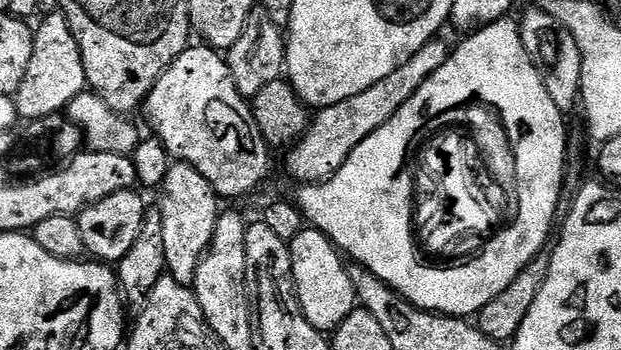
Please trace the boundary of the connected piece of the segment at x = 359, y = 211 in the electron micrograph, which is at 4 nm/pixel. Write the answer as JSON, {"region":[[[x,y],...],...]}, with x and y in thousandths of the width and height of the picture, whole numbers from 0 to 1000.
{"region":[[[815,51],[800,57],[794,69],[770,77],[767,89],[750,100],[744,114],[749,117],[738,137],[731,134],[725,146],[720,177],[713,177],[713,189],[707,189],[707,200],[700,200],[700,211],[694,211],[694,223],[688,223],[688,234],[681,234],[681,246],[675,246],[675,257],[668,257],[668,269],[662,269],[662,280],[655,280],[655,291],[649,291],[649,303],[643,303],[643,314],[623,351],[610,360],[610,371],[604,371],[604,383],[585,394],[585,406],[578,406],[578,417],[572,417],[572,429],[565,429],[565,451],[559,451],[559,463],[552,463],[552,474],[536,506],[530,514],[519,514],[515,526],[478,526],[475,537],[478,543],[475,580],[483,594],[485,611],[491,620],[493,631],[530,677],[536,689],[536,700],[554,723],[564,746],[583,754],[586,766],[597,771],[597,783],[604,783],[612,800],[623,806],[623,817],[630,817],[647,851],[660,857],[671,880],[686,880],[689,891],[707,891],[713,903],[762,909],[778,886],[778,874],[784,874],[784,863],[791,863],[791,851],[799,851],[802,840],[810,840],[810,829],[816,829],[816,817],[823,817],[823,806],[829,806],[834,783],[857,743],[863,743],[866,731],[873,729],[876,709],[871,706],[884,686],[884,660],[890,651],[890,626],[895,623],[897,591],[903,583],[903,534],[913,526],[913,397],[910,400],[911,334],[907,329],[903,309],[894,303],[894,291],[887,291],[887,280],[881,269],[881,246],[874,246],[874,223],[868,223],[868,211],[862,200],[849,143],[842,143],[836,69],[831,54]]]}

